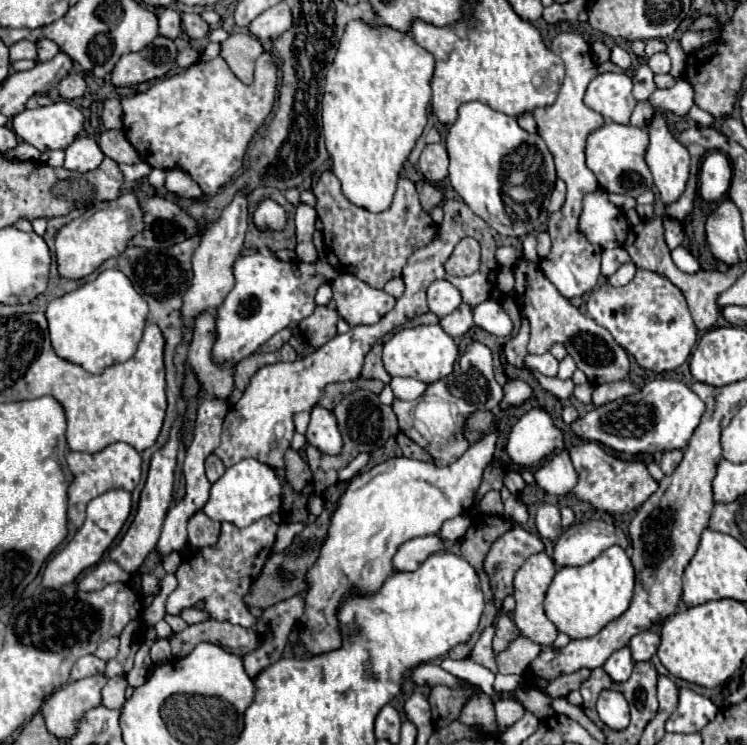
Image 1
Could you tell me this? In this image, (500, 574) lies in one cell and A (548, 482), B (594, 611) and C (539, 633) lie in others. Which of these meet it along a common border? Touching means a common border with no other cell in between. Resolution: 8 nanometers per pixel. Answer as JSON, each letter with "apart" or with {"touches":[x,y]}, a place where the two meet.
{"A":"apart","B":"apart","C":{"touches":[521,566]}}

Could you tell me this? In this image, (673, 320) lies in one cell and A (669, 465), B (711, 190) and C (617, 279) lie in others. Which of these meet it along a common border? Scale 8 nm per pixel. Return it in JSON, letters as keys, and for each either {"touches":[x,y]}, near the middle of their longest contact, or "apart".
{"A":"apart","B":"apart","C":{"touches":[622,285]}}

